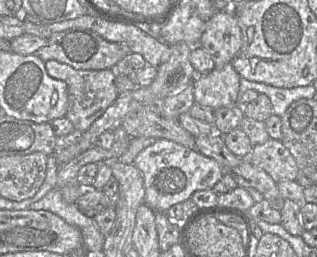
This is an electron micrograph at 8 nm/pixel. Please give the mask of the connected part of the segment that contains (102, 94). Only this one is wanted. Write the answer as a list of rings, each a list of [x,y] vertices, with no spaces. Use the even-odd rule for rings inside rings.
[[[48,60],[44,64],[49,76],[67,84],[68,101],[65,117],[70,120],[74,129],[86,131],[118,97],[114,67],[102,70],[78,70],[56,60]]]

